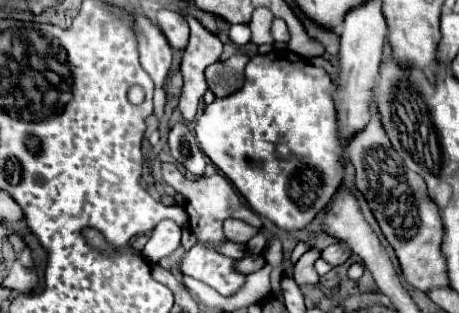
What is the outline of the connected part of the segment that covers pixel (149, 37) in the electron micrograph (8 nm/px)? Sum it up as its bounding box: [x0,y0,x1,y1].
[135,16,171,88]

